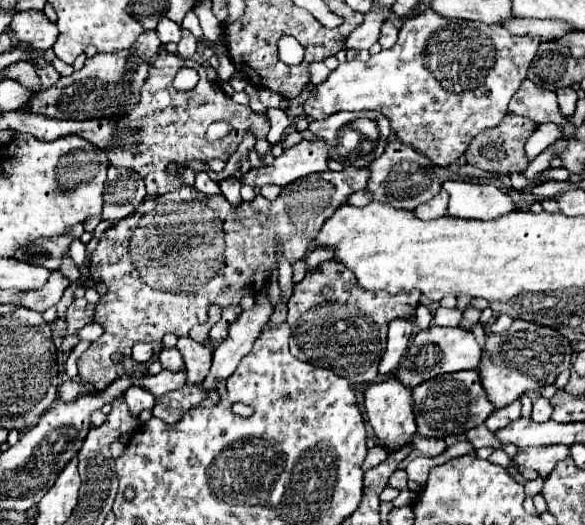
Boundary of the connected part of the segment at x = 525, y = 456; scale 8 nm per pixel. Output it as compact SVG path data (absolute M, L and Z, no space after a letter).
M544 445L544 447L524 447L518 449L518 453L514 455L514 463L520 467L530 467L536 469L540 473L542 479L548 477L548 473L560 463L564 461L564 457L568 457L568 447L564 445Z

